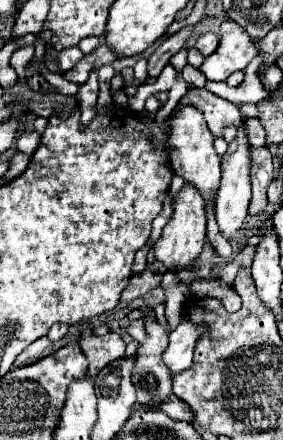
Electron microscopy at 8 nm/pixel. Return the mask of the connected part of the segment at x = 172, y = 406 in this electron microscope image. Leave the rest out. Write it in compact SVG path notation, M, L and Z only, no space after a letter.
M171 395L167 401L163 401L163 405L155 405L157 409L161 409L163 413L167 413L171 419L175 421L193 421L193 413L191 409L187 409L187 405L183 405L183 401L179 401L175 395Z

